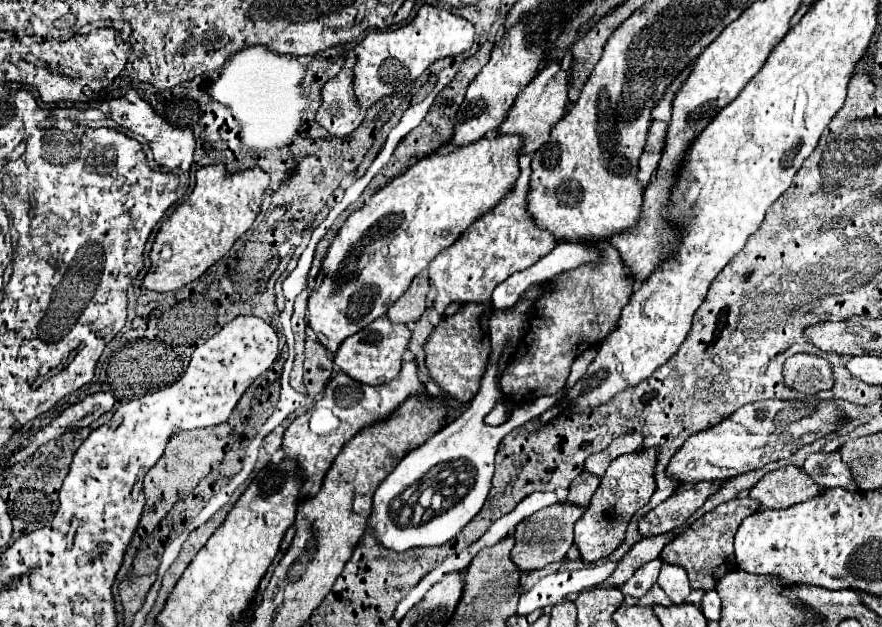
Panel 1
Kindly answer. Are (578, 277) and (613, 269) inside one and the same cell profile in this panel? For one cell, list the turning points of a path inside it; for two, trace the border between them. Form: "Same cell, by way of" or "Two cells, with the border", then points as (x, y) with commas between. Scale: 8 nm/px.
Same cell, by way of (596, 272)

